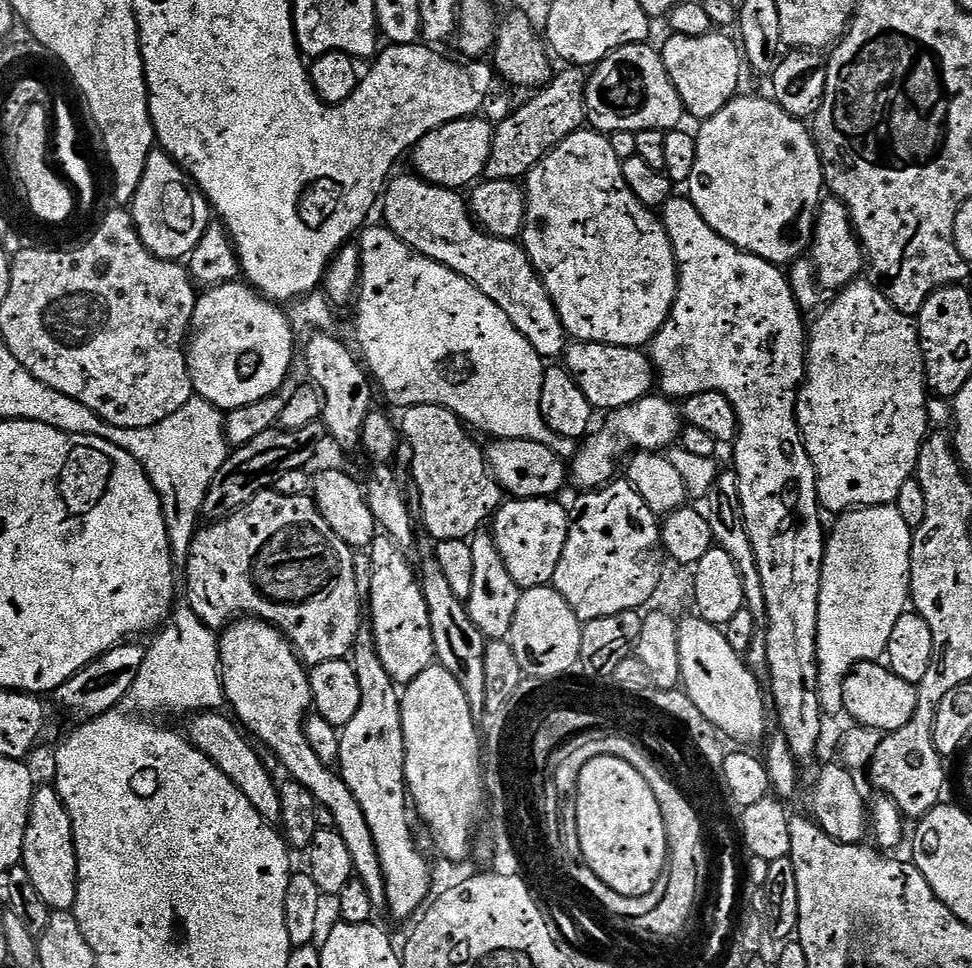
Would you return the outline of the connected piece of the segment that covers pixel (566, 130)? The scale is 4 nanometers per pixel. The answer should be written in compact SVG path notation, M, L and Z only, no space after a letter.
M565 67L565 72L557 71L547 86L541 87L533 100L525 102L521 108L516 108L504 121L495 125L492 133L492 149L488 165L484 167L484 176L490 180L514 180L519 181L527 177L528 171L541 160L547 152L552 151L557 144L562 143L570 134L581 131L586 124L584 110L584 85L586 76L579 67Z

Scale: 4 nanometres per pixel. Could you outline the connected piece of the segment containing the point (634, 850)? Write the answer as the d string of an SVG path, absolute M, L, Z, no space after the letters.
M603 756L602 758L590 758L582 766L582 770L576 773L576 833L580 849L584 855L584 861L594 870L594 874L610 890L618 890L618 894L627 896L641 896L650 894L654 886L665 875L668 867L668 839L666 838L666 826L662 818L662 810L658 806L658 798L654 798L654 790L646 786L646 778L630 766L622 758Z

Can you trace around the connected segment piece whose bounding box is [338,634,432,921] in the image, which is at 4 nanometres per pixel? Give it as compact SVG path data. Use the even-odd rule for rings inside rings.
M360 634L356 637L350 653L350 663L354 674L358 676L362 700L354 718L350 718L348 725L340 732L338 774L354 794L366 818L366 826L372 835L384 875L386 909L396 920L411 921L429 899L432 872L428 869L423 854L416 849L416 840L408 825L410 797L404 782L401 693L397 685L392 683L390 674L386 674L386 666L382 666L378 658L371 635Z

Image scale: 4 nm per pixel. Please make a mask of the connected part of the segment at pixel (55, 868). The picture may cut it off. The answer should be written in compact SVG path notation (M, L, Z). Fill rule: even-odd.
M37 787L32 794L32 805L24 839L22 865L34 882L42 902L52 912L72 912L76 906L76 851L70 818L55 787Z

